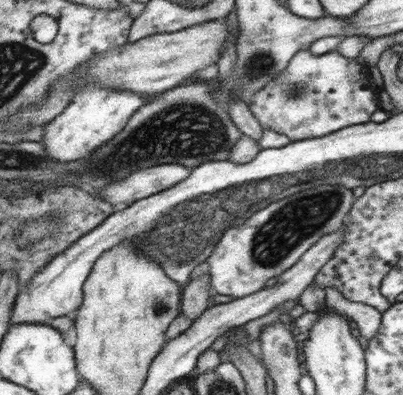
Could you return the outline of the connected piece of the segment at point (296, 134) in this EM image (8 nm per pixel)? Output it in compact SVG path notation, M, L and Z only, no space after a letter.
M302 49L291 59L290 65L277 79L255 93L255 99L251 101L249 108L263 130L285 135L291 142L323 138L344 128L371 122L371 113L377 111L379 99L375 89L363 87L367 85L367 75L367 69L359 65L357 59L347 59L337 51L315 56L311 55L309 49Z

